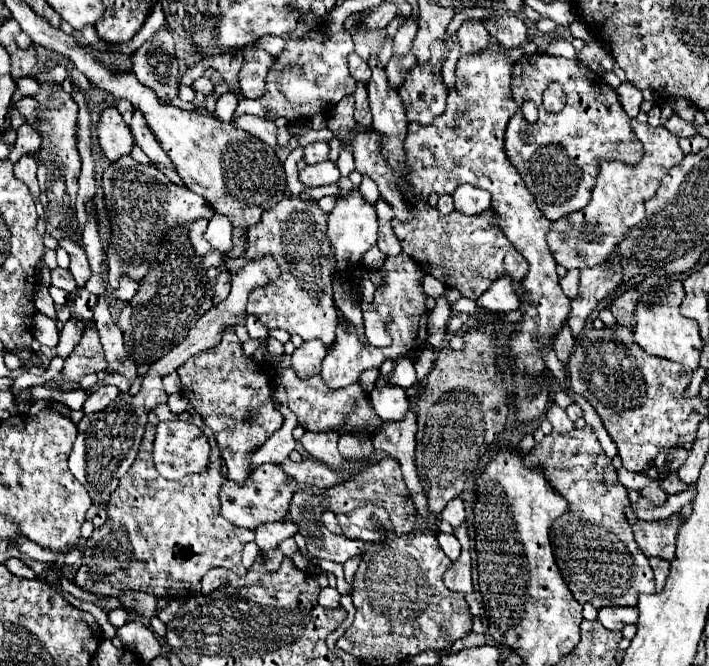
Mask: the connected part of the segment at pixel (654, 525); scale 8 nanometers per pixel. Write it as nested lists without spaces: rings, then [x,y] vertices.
[[[676,514],[660,522],[638,522],[634,526],[634,538],[640,550],[648,558],[656,556],[660,560],[670,560],[674,556],[676,536],[684,520],[686,518],[682,514]]]

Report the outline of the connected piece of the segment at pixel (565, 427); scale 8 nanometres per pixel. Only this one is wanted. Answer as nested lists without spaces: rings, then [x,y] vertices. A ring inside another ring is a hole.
[[[556,402],[550,404],[550,408],[546,412],[546,418],[552,422],[552,426],[554,426],[554,430],[558,434],[564,434],[564,432],[572,432],[574,430],[574,422],[568,418],[566,410],[560,408]]]

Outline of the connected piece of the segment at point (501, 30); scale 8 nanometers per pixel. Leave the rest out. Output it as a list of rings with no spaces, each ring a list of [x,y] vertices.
[[[504,14],[500,18],[490,18],[484,22],[486,28],[490,30],[492,36],[498,38],[498,42],[504,46],[504,48],[514,48],[514,46],[520,46],[522,42],[526,42],[530,38],[528,34],[528,24],[514,16],[514,14]]]

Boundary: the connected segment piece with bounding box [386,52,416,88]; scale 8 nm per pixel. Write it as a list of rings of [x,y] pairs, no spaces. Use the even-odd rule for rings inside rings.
[[[410,52],[408,56],[392,56],[388,66],[386,66],[386,74],[388,74],[388,82],[392,84],[392,88],[400,88],[404,74],[408,72],[408,68],[412,68],[412,64],[416,62],[416,56]]]

